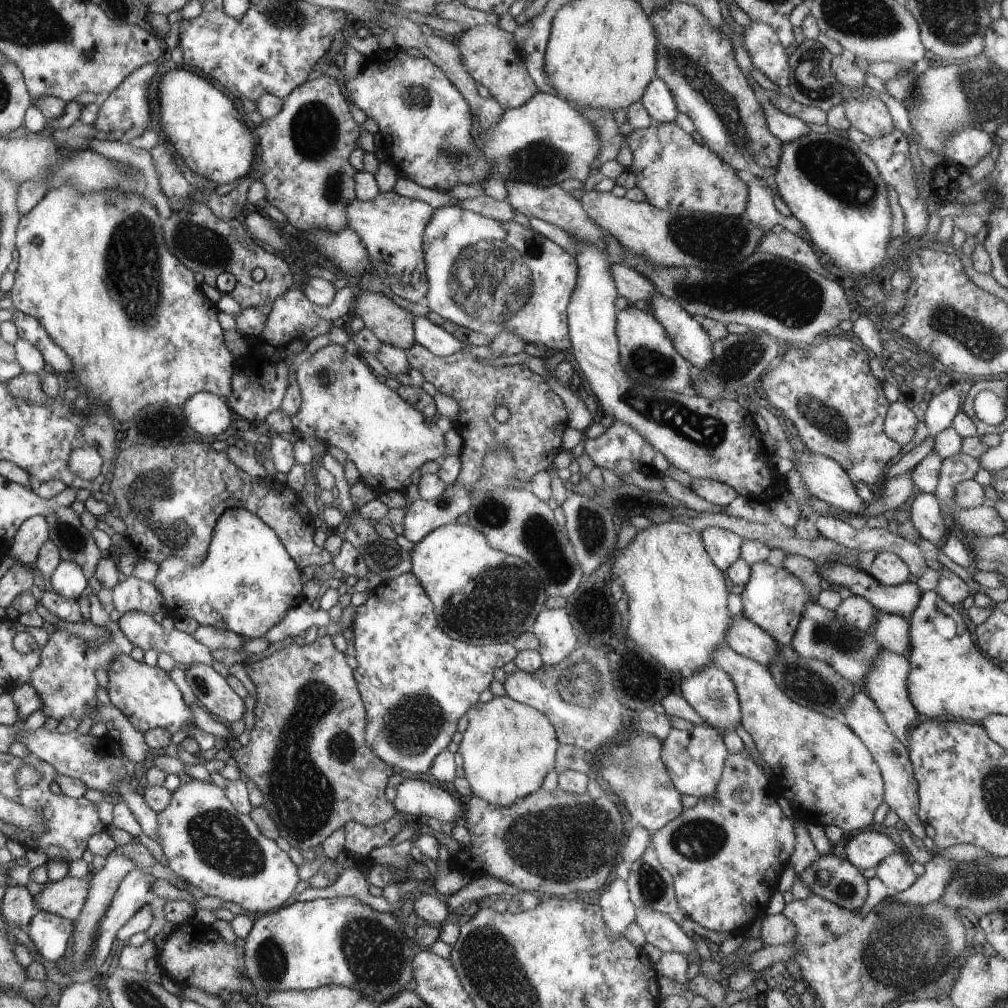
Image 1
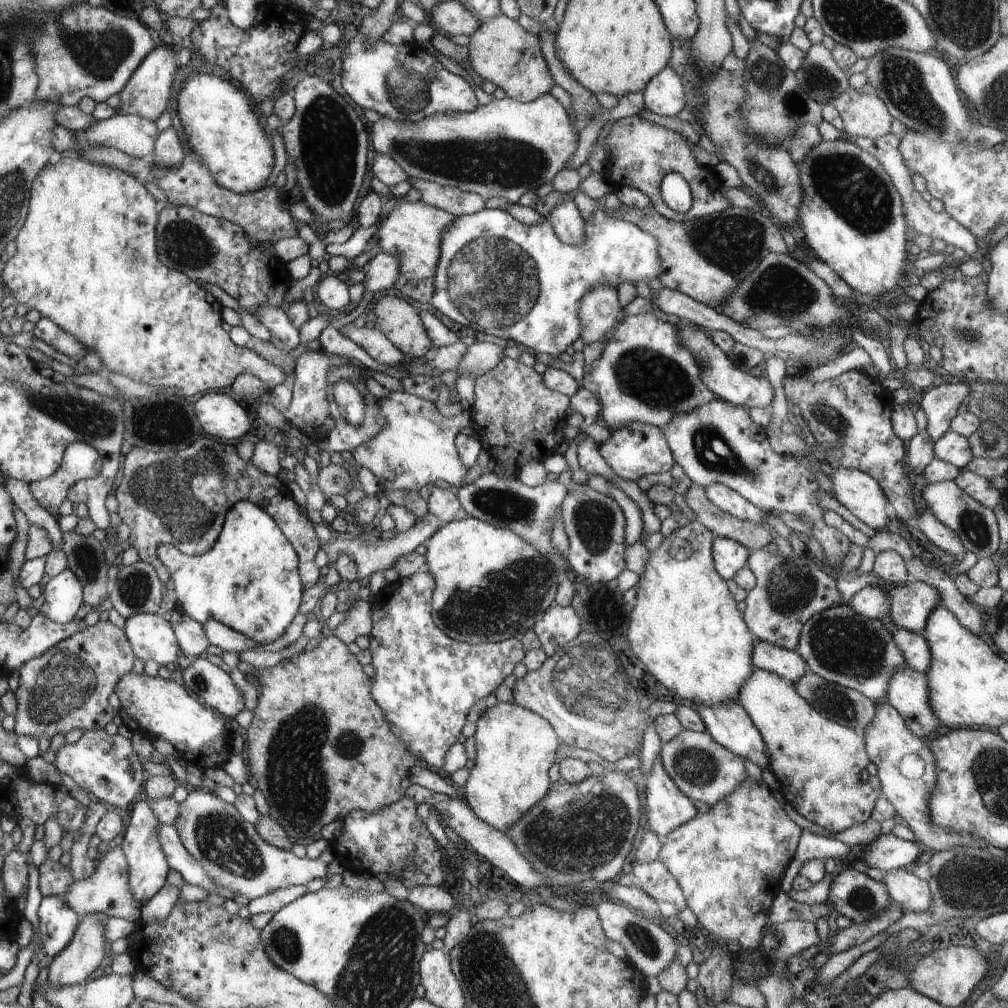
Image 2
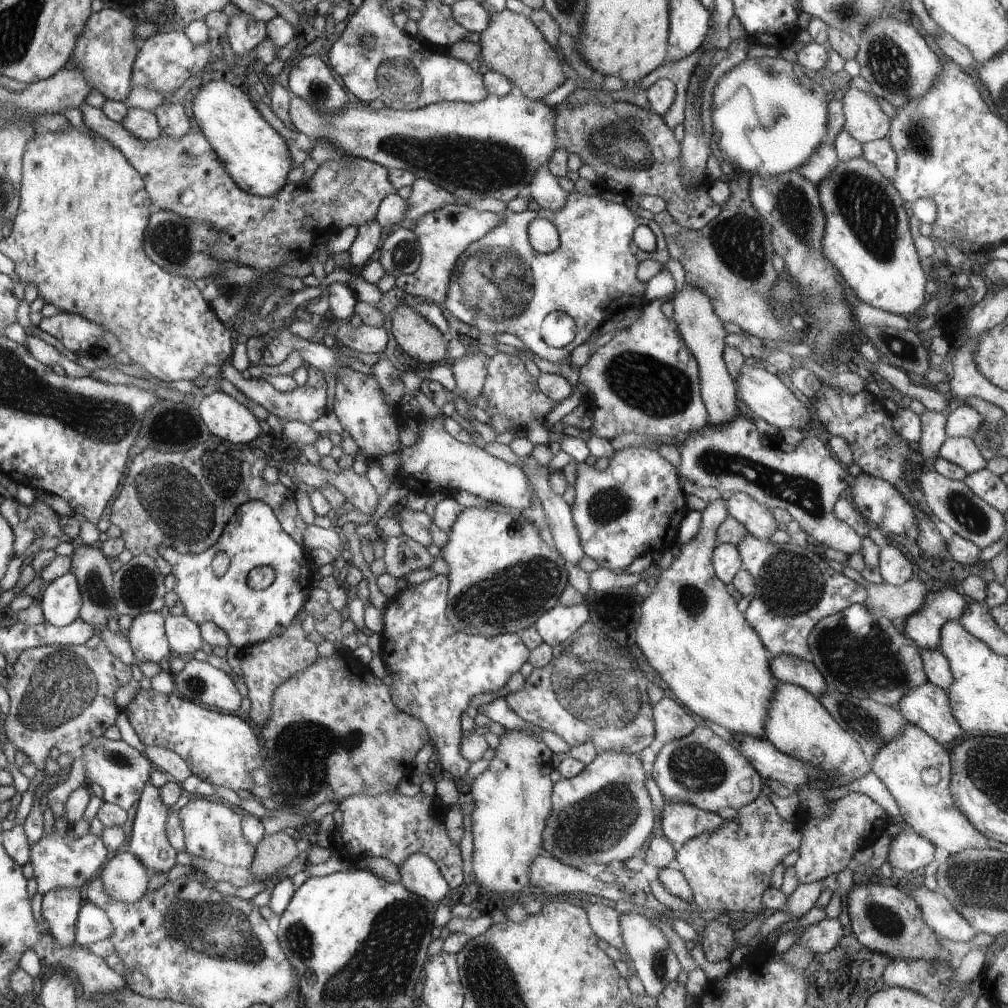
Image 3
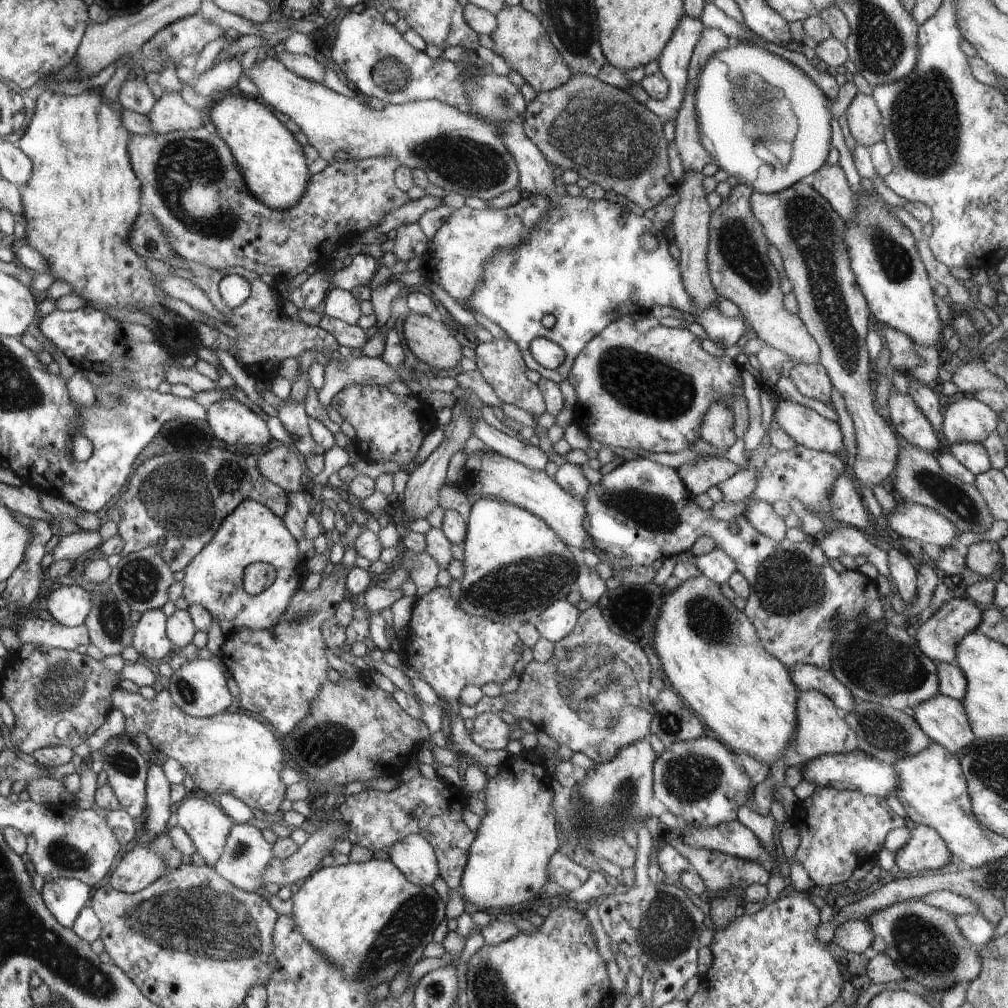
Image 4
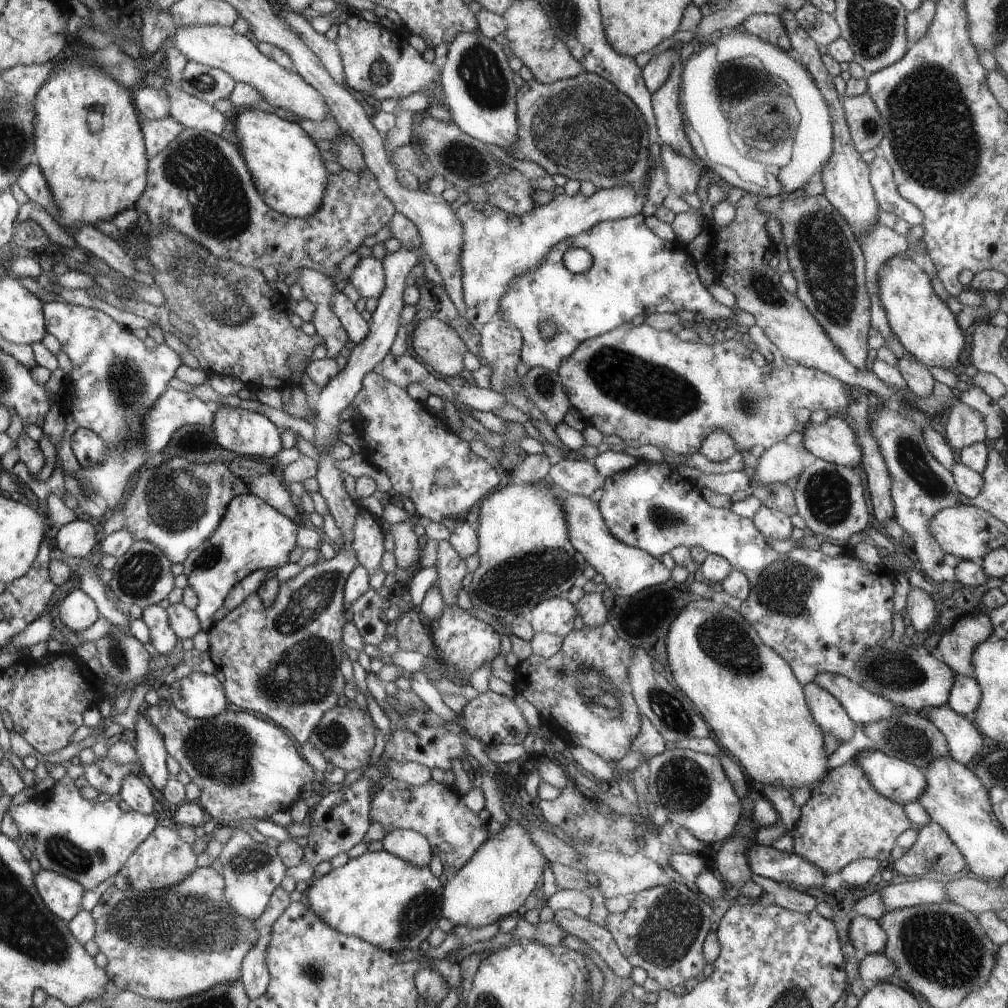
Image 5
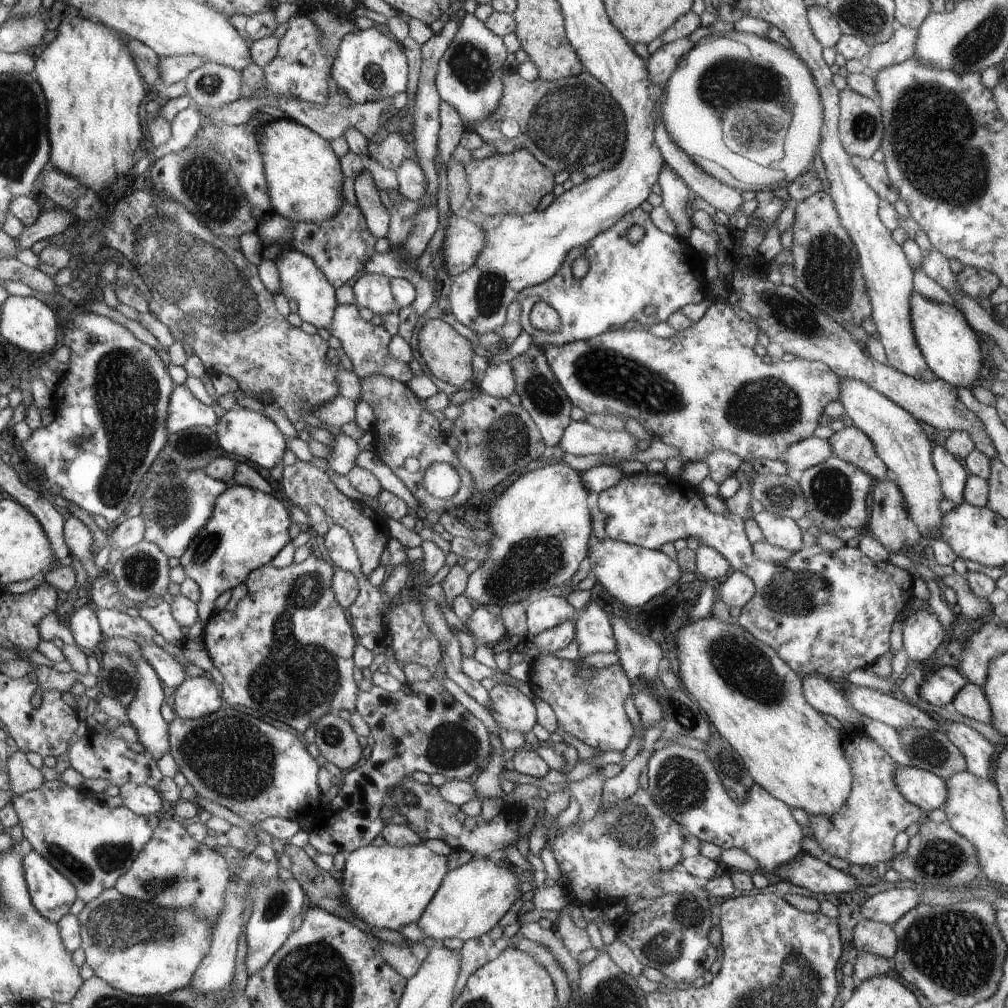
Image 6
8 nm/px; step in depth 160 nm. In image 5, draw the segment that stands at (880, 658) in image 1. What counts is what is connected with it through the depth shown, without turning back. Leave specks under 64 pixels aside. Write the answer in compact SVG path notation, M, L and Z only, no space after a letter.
M950 705L939 706L925 712L928 720L943 732L949 756L966 765L982 750L983 734L974 726L971 717L960 714Z

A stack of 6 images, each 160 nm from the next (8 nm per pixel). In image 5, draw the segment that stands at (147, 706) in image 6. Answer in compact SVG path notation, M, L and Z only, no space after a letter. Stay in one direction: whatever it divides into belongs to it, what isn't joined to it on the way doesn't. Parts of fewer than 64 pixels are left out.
M144 705L140 706L136 731L134 731L137 761L142 774L146 776L155 791L161 793L171 777L166 762L169 754L161 733L143 716L143 708Z

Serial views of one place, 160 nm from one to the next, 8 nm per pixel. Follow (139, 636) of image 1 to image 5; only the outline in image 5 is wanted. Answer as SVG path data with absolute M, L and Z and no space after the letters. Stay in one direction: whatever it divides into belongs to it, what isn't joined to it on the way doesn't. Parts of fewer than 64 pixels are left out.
M148 605L142 611L142 620L150 632L148 647L156 655L167 655L176 646L178 637L170 626L166 609L160 605Z

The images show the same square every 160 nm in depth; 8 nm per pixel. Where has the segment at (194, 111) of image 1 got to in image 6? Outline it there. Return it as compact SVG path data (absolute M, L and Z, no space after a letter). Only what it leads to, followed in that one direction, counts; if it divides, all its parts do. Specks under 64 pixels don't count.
M283 117L262 126L258 132L258 142L274 213L294 223L320 224L341 211L346 204L342 195L345 176L340 170L338 156L325 137L298 124L298 121Z

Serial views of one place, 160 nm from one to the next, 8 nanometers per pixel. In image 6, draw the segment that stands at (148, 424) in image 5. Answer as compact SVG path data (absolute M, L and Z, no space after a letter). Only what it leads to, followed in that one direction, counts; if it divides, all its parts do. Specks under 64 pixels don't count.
M178 385L170 400L167 432L169 435L188 427L216 427L220 417L217 407L196 399L186 385Z

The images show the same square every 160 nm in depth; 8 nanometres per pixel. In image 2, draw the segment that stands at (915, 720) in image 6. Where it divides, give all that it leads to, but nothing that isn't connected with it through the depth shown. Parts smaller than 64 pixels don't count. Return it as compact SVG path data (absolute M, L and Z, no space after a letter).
M758 640L753 644L753 666L781 676L788 682L799 681L808 670L804 659L796 652L777 644Z

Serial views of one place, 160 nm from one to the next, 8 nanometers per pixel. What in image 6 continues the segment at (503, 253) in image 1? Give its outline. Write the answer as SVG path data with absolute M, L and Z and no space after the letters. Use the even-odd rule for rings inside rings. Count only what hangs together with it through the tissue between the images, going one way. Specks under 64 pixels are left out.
M637 206L592 240L567 252L554 276L540 284L526 287L517 294L515 300L522 307L521 327L544 352L547 346L588 340L610 328L622 327L630 320L648 326L664 322L670 314L686 304L698 304L706 298L709 290L706 262L706 255L698 252L686 240L662 232L654 226L651 216ZM635 224L644 228L645 235L637 244L632 244L627 232ZM582 255L589 259L590 267L582 274L576 274L571 267L574 260ZM540 301L556 309L561 324L560 332L538 332L531 325L531 308ZM646 306L654 306L654 314L646 314Z

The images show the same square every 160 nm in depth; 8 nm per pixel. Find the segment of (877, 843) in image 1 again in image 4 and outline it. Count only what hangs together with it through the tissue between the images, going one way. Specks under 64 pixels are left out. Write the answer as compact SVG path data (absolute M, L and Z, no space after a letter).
M924 825L912 826L910 839L895 854L895 863L904 874L938 870L950 860L953 858L942 837Z

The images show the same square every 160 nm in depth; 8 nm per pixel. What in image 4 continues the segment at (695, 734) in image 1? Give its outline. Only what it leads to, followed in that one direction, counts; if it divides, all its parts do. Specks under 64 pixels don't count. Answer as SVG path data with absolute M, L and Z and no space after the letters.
M707 735L665 747L653 764L653 795L667 810L678 816L681 823L690 823L694 826L713 827L736 820L738 809L751 800L755 786L736 752L729 749L718 738Z

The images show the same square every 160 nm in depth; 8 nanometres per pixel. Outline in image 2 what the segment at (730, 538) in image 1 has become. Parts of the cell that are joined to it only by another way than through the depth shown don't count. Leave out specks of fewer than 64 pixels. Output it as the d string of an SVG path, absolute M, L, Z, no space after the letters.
M715 537L713 540L713 561L718 574L724 579L733 578L747 564L750 551L735 540Z

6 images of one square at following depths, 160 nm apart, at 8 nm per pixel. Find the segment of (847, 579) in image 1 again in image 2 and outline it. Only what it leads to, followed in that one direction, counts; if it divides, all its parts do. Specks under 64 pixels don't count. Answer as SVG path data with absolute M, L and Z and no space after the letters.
M909 579L903 585L884 583L883 588L890 595L890 618L896 626L910 632L922 632L930 612L941 604L941 594L929 584Z

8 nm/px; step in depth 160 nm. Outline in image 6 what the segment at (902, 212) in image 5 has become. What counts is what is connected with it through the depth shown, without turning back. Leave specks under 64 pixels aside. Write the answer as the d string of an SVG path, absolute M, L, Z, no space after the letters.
M853 156L851 163L862 173L870 188L876 192L882 202L894 205L900 199L898 191L889 179L887 166L883 162Z

